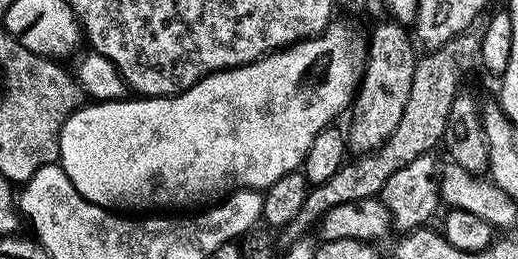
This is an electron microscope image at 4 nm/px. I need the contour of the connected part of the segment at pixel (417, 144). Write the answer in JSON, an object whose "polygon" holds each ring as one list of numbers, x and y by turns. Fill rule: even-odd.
{"polygon":[[467,32,455,36,450,42,431,49,426,55,419,57,414,64,412,76,412,92,408,92,408,104,404,104,404,114,392,136,380,148,363,153,353,162,347,161,336,172,336,176,328,176,328,180,311,185,306,191,304,208,296,212,296,216,287,226,281,227,283,243,295,242,301,234,307,233,328,212,328,208,336,208,336,204,348,204,348,200,364,200,381,195,385,186,395,181,394,177,405,171,412,160,430,154,433,146,441,143,444,128,448,124,448,111,452,108,452,100,460,93,458,86,458,58,466,62,477,55,482,43,481,33]]}

